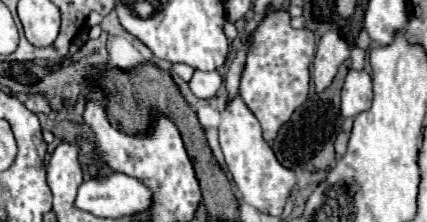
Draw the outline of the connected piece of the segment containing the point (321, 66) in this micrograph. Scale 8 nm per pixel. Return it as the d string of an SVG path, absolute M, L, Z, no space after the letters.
M336 28L328 30L320 38L318 50L316 50L316 58L314 58L314 68L312 68L312 80L314 80L316 92L324 92L332 84L332 80L334 80L334 76L338 72L338 66L348 56L350 56L350 48L340 38Z

